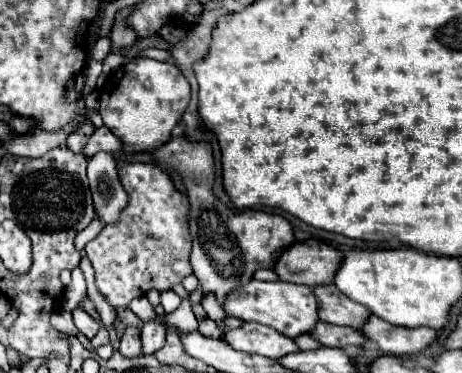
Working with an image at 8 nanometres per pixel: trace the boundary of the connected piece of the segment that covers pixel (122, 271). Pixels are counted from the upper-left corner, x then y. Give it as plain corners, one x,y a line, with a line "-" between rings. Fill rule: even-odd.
131,163
119,167
121,183
129,195
129,205
117,225
107,225
87,243
85,255
95,269
97,291
115,309
131,299
147,295
151,289
163,293
191,275
191,235
189,201
175,187
171,177
155,165

